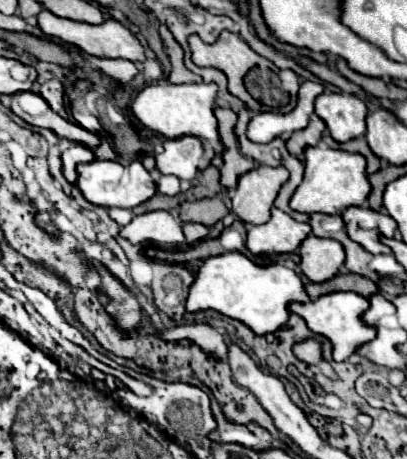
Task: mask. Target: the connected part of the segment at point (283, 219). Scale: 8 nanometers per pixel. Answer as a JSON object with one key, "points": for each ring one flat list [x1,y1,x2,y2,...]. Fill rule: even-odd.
{"points":[[273,207,271,219,267,223,247,227,247,247,253,255,293,253,309,233,309,223,299,223]]}

